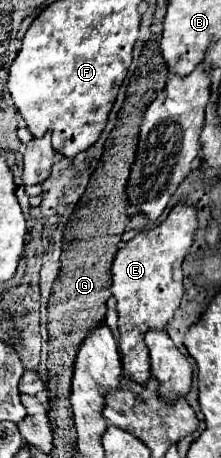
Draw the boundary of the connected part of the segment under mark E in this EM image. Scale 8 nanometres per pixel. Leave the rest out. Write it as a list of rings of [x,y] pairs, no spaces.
[[[179,202],[171,208],[169,216],[155,226],[153,230],[141,232],[135,238],[131,238],[123,248],[117,252],[113,260],[113,296],[117,298],[117,312],[119,312],[119,354],[123,362],[123,370],[133,376],[139,384],[145,384],[145,380],[151,374],[151,360],[149,360],[149,348],[145,344],[145,332],[149,328],[163,330],[165,324],[173,318],[175,310],[179,308],[181,296],[183,296],[183,272],[181,264],[187,256],[193,236],[197,232],[197,210],[191,204]]]

